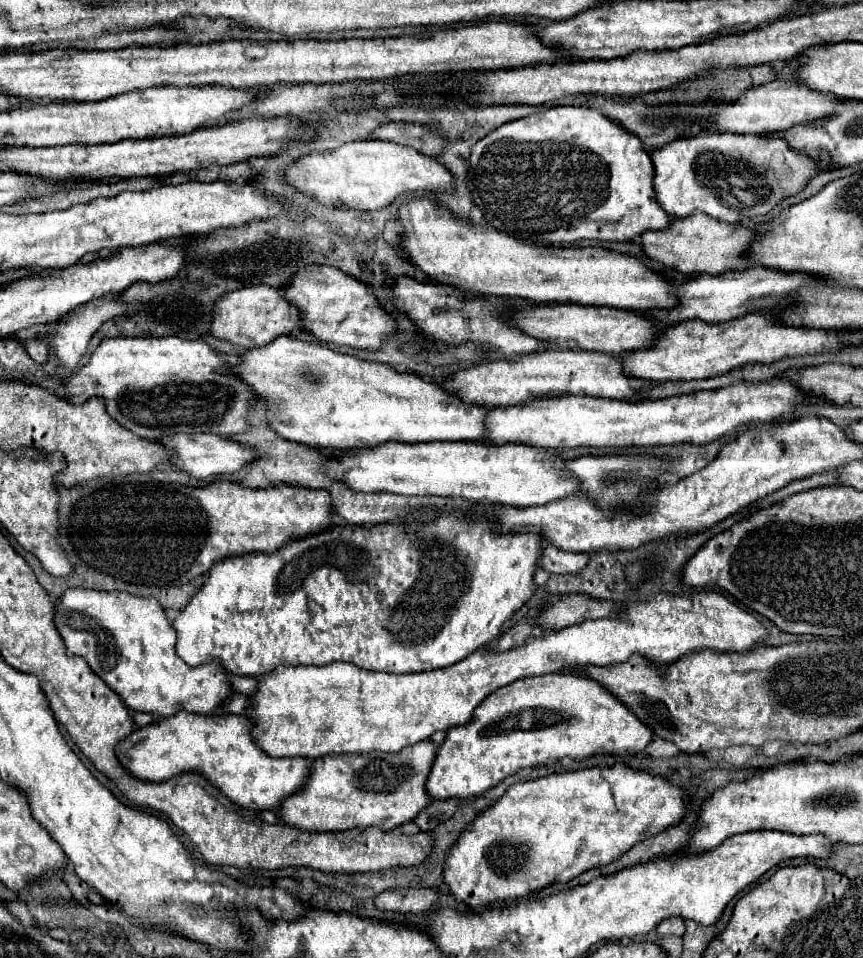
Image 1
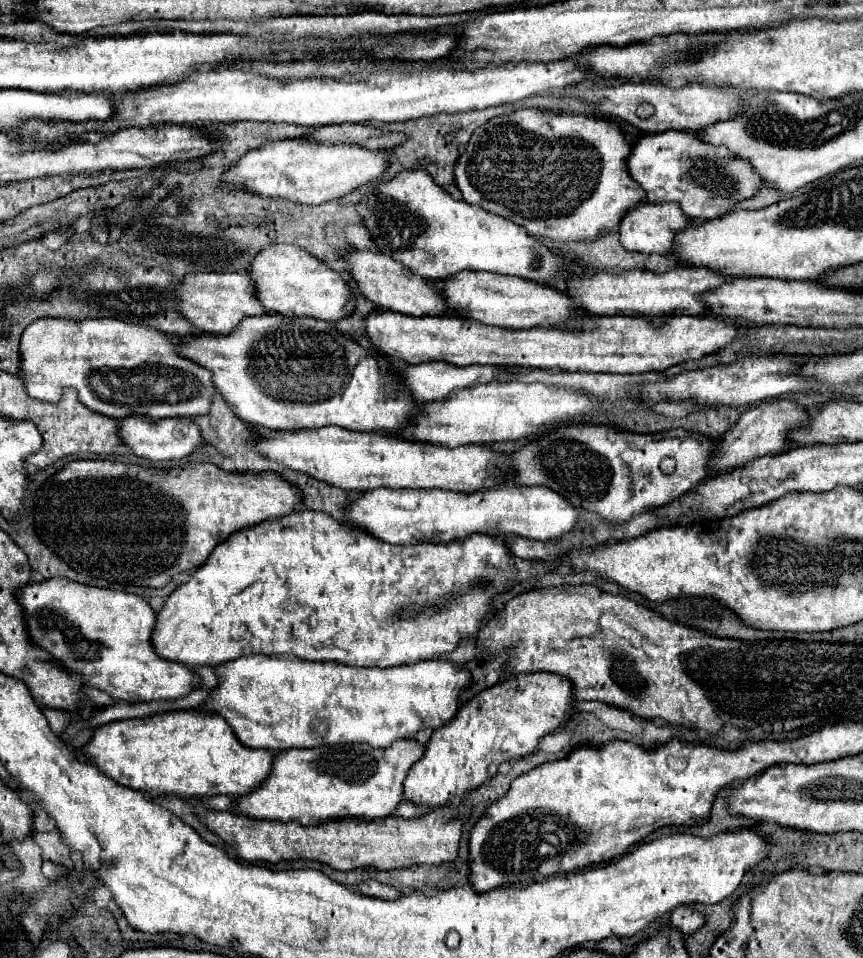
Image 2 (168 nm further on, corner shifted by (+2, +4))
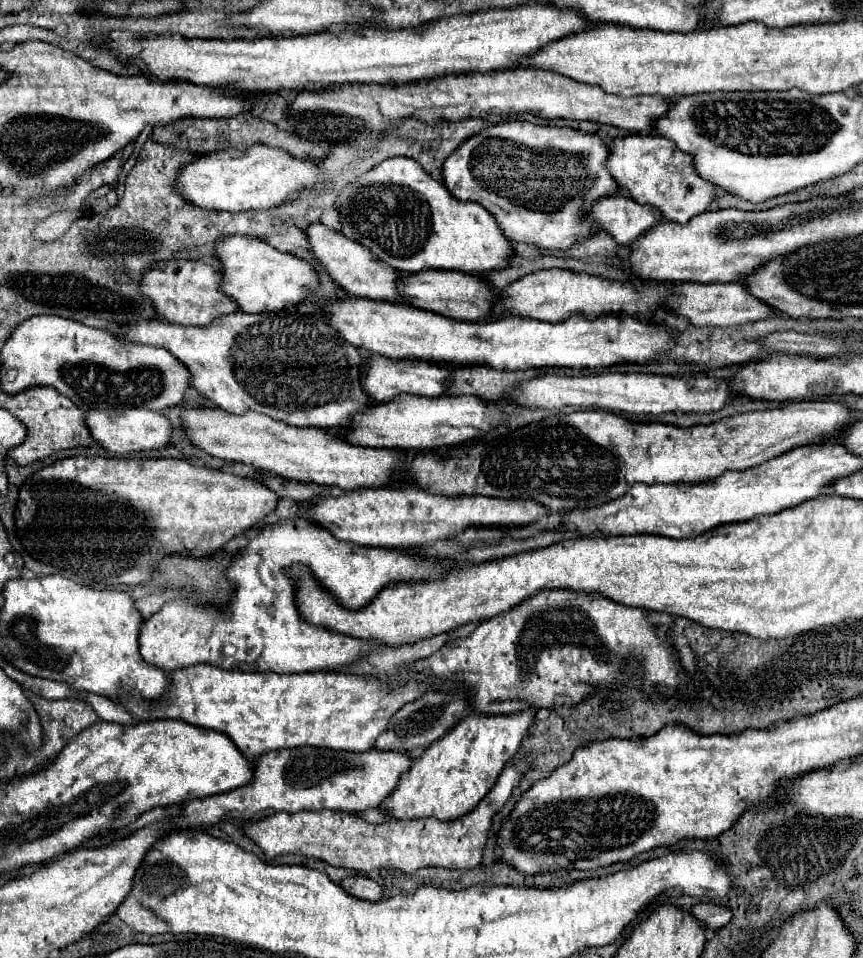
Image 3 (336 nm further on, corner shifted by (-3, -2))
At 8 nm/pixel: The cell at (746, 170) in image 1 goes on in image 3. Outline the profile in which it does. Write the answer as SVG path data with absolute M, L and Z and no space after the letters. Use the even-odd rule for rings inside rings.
M629 134L625 138L615 138L607 142L609 158L605 162L611 176L623 192L627 192L639 204L649 204L661 210L665 220L685 224L693 216L711 210L717 198L717 188L697 176L693 168L693 158L681 152L675 142L657 134Z

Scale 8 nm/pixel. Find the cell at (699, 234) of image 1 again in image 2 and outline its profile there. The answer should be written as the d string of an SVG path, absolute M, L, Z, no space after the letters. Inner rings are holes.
M638 204L632 208L620 224L620 242L626 250L642 252L642 254L668 254L674 252L674 238L684 228L692 226L694 222L678 208L678 204Z

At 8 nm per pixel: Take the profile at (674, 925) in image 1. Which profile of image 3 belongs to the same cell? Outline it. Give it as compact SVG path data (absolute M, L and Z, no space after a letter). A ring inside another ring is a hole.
M699 902L691 908L691 914L699 918L707 928L719 928L725 926L731 920L731 908L729 906L719 906L719 904L709 904L709 902Z

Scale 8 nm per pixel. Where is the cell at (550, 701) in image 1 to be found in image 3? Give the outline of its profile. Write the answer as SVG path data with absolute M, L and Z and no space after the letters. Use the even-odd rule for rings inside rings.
M535 708L523 710L513 716L479 716L471 712L455 728L451 728L443 738L435 740L429 748L425 748L425 752L419 758L413 760L411 768L401 774L397 788L383 800L379 810L385 812L389 818L397 818L397 820L433 816L437 820L447 822L447 820L457 820L465 816L477 806L479 800L487 796L487 792L497 782L501 770L505 768L505 764L517 754L521 740L529 734L529 728L533 724L533 712Z

